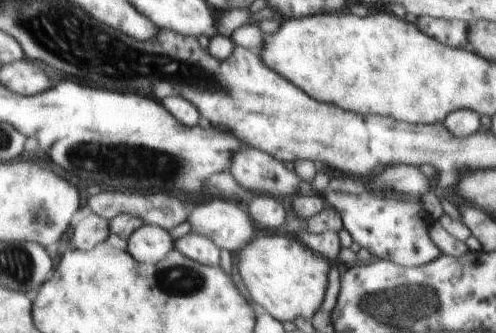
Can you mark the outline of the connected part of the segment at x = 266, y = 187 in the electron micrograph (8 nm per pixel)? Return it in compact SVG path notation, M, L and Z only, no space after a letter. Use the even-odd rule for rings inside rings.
M239 148L235 154L231 154L231 176L235 182L247 192L253 190L257 195L271 195L271 196L315 196L315 192L311 190L309 182L301 182L297 178L297 174L293 170L287 170L289 166L281 164L279 160L271 158L265 152L253 150L253 148Z

